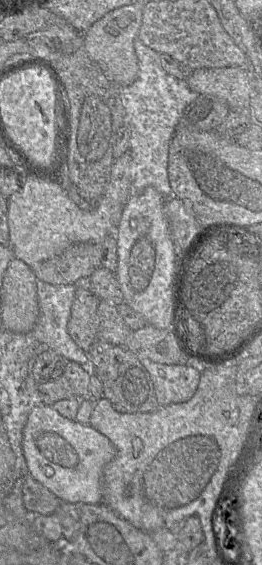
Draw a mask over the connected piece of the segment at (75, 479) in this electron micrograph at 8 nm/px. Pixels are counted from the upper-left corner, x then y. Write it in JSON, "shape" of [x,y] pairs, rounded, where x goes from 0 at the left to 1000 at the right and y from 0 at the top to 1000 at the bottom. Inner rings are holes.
{"shape":[[[160,713],[130,720],[88,759],[84,796],[111,839],[149,855],[202,871],[229,887],[309,892],[389,890],[385,846],[397,825],[443,805],[431,784],[340,750],[309,750],[290,743],[267,743],[237,736],[195,717]],[[191,823],[206,830],[206,841],[172,839],[164,825]]]}

